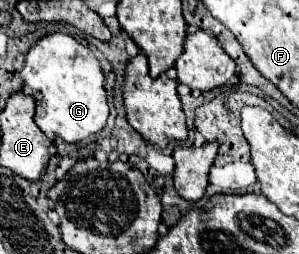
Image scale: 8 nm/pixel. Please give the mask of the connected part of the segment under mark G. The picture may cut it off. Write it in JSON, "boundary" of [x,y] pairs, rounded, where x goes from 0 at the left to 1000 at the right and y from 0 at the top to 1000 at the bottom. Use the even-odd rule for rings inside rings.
{"boundary":[[[204,126],[144,142],[97,197],[70,299],[124,402],[117,480],[164,543],[204,535],[217,559],[244,567],[351,504],[365,409],[338,252],[318,213],[244,142]]]}

